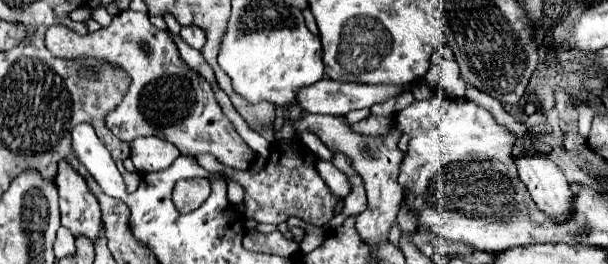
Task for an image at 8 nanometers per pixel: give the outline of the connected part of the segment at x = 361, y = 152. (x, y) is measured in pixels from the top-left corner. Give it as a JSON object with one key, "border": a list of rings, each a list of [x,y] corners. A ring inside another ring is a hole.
{"border":[[[306,114],[296,126],[296,134],[306,128],[316,132],[318,138],[324,142],[324,146],[332,154],[344,154],[350,160],[352,170],[362,176],[366,196],[368,196],[368,208],[358,216],[356,228],[368,244],[384,242],[388,238],[388,228],[396,222],[398,206],[404,198],[404,190],[398,184],[398,170],[400,170],[400,164],[404,158],[404,154],[398,152],[400,132],[394,128],[384,138],[364,136],[364,134],[356,134],[344,116],[320,116],[320,114]]]}

